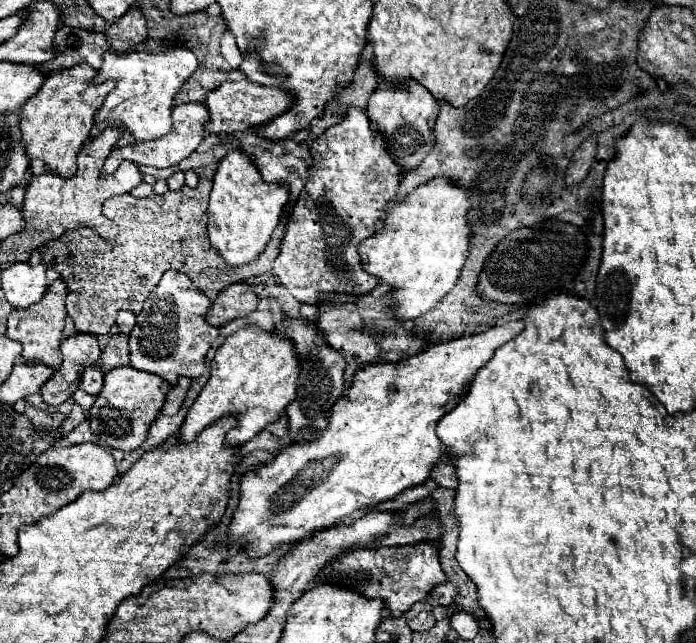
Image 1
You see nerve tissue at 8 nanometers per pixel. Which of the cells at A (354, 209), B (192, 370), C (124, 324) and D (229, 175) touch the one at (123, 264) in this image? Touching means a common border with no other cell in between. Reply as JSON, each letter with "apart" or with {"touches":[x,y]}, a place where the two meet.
{"A":{"touches":[280,247]},"B":{"touches":[182,273]},"C":{"touches":[123,310]},"D":{"touches":[216,249]}}

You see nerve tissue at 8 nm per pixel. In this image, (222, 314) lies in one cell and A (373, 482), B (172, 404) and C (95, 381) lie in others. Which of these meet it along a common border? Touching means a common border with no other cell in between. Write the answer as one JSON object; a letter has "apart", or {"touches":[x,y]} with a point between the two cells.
{"A":"apart","B":"apart","C":"apart"}

